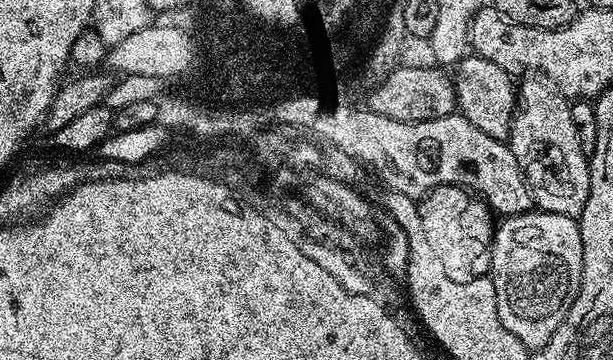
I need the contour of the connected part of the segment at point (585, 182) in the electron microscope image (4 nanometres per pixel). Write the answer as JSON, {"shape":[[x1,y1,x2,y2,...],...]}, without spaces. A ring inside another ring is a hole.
{"shape":[[523,78,508,146,522,166,526,188,535,204,544,211,577,217,582,214,584,201,588,201,590,165,588,153,580,145,580,133,576,133,576,121,572,121,570,104,571,100,545,78]]}

